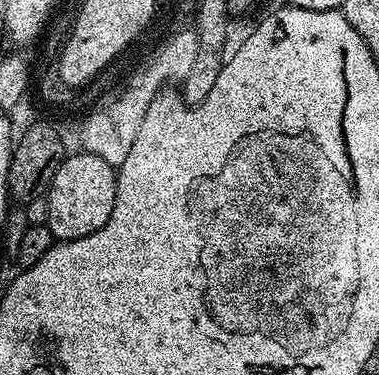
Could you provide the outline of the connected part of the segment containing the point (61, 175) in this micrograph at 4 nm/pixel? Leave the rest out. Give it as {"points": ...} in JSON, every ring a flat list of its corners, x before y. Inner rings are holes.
{"points":[[78,152,64,156,45,192,46,224,56,242,81,239,85,235,93,235,93,231,101,231,101,227,109,223,109,215,113,215,113,207,117,200,116,166,105,163,105,159,92,153]]}

